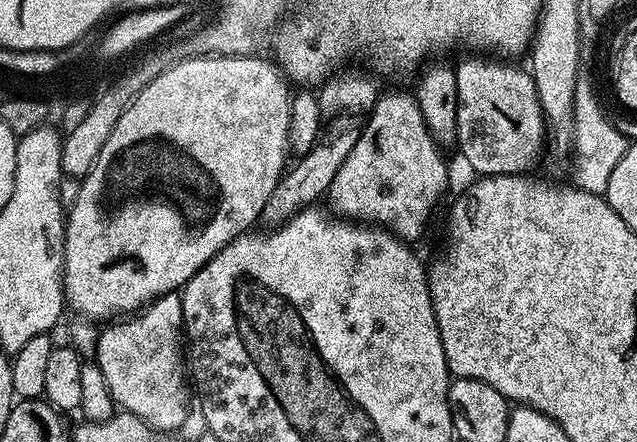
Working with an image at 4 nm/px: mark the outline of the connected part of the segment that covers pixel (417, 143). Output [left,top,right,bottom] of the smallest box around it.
[326,92,448,243]

